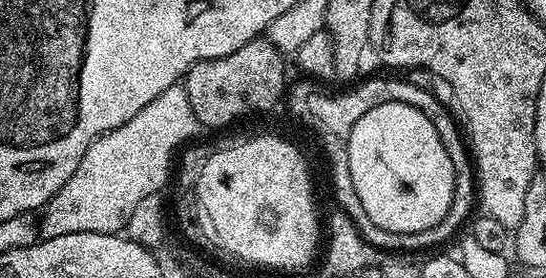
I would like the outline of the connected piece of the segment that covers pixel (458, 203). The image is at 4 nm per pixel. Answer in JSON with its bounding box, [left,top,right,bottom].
[337,81,477,253]

